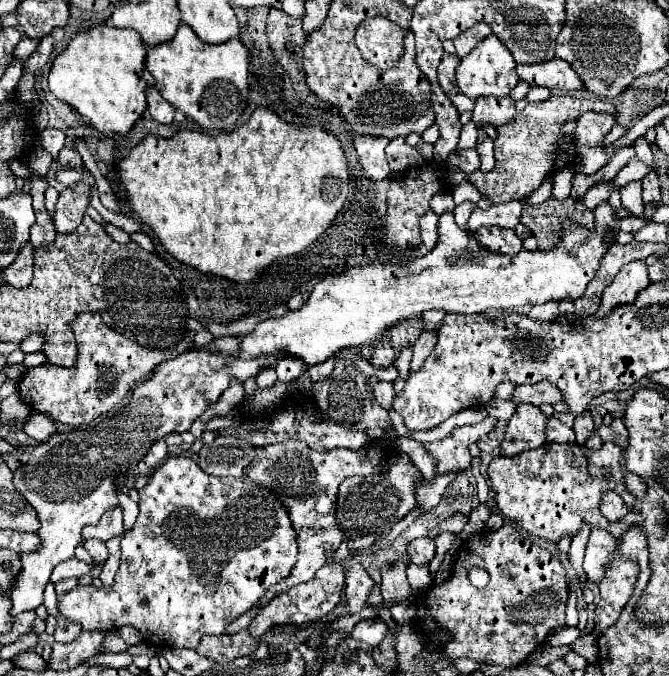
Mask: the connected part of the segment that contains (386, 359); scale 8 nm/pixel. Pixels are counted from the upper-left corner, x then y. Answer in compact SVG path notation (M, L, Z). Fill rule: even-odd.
M380 338L380 340L374 340L372 342L372 358L370 358L370 364L374 368L394 366L394 360L396 360L396 350L392 348L392 344L390 344L388 338Z

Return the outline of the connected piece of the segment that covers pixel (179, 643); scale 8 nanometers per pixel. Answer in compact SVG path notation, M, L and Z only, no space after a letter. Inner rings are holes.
M174 456L174 458L168 458L162 466L158 466L154 474L150 474L146 486L140 490L140 502L138 504L140 504L138 520L136 520L132 530L124 532L124 538L120 542L120 546L122 546L122 562L120 562L120 568L116 572L114 584L110 588L106 588L106 586L102 586L102 588L76 586L74 590L58 596L58 612L66 620L82 624L84 630L110 632L110 630L118 630L124 624L130 624L142 634L144 642L150 644L150 646L196 648L204 634L216 634L216 636L224 634L228 624L232 624L238 616L242 616L248 610L252 610L264 598L266 590L276 586L280 580L288 578L290 572L292 572L292 566L296 564L296 556L298 556L296 536L292 532L292 524L288 524L288 514L284 512L284 506L280 504L280 500L276 500L276 496L272 496L272 492L250 484L248 478L216 478L216 476L206 474L194 460L190 460L186 456Z

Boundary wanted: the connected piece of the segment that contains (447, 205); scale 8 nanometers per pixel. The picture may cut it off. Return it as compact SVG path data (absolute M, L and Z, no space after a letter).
M444 192L444 194L436 194L432 200L430 200L430 208L440 214L440 212L446 212L446 210L454 210L454 200L452 200L452 194L450 192Z

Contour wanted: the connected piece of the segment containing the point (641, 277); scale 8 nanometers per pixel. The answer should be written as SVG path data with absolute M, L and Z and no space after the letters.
M644 260L628 262L626 266L622 266L614 282L604 290L598 316L608 314L616 304L626 304L634 300L642 288L648 288L648 284L650 284L648 264Z

